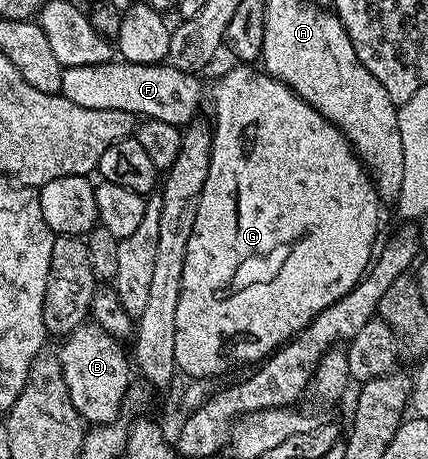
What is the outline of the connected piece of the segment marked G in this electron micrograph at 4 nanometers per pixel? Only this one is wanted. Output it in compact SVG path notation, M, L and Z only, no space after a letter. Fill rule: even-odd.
M234 65L227 75L222 75L214 83L214 88L209 88L208 95L214 98L214 123L212 122L212 153L210 154L210 164L208 165L208 179L204 181L202 195L198 199L196 209L196 225L192 225L192 237L188 237L188 251L184 253L184 275L182 277L182 288L180 289L180 301L176 305L176 357L174 362L177 370L182 371L194 381L210 381L213 375L222 375L226 371L229 363L252 363L266 359L273 354L280 346L289 342L294 336L301 333L303 329L324 309L328 309L336 301L340 301L345 294L348 294L354 286L361 282L372 263L372 256L375 254L374 238L378 235L378 206L380 200L378 192L374 190L374 181L370 177L369 171L362 165L362 160L354 153L354 148L342 135L342 131L336 125L332 125L324 118L319 111L312 109L310 105L297 95L288 85L284 85L280 80L274 79L266 74L265 70L254 65Z

